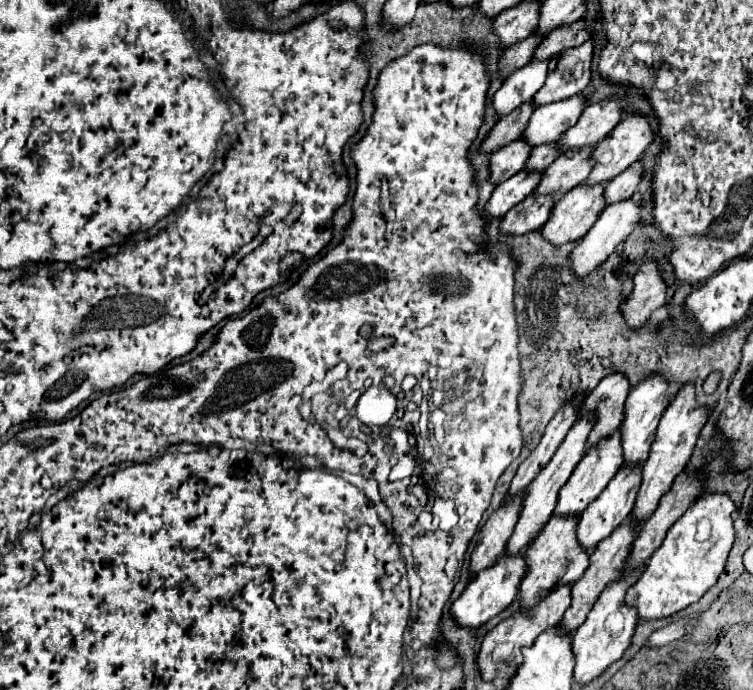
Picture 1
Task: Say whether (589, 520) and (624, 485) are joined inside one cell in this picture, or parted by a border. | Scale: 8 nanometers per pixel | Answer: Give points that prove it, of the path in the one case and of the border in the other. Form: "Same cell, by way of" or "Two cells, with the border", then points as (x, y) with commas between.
Same cell, by way of (594, 513)

